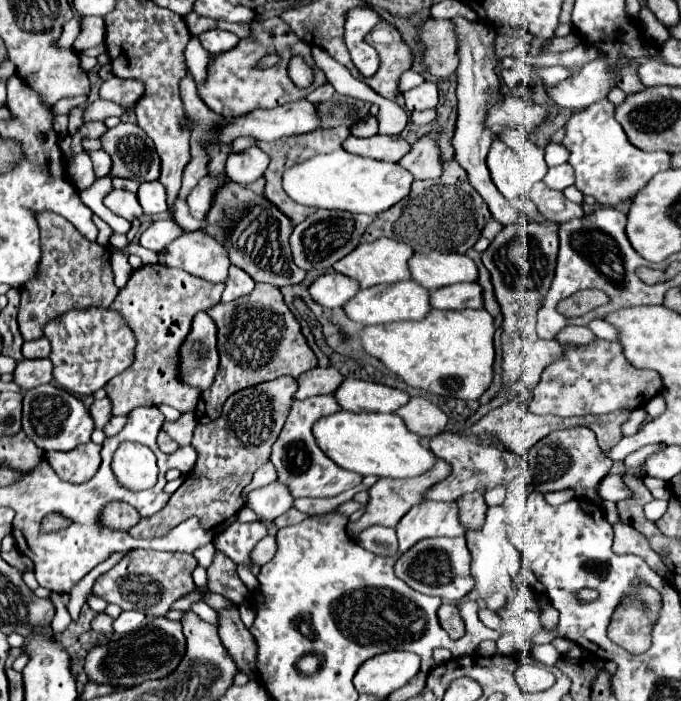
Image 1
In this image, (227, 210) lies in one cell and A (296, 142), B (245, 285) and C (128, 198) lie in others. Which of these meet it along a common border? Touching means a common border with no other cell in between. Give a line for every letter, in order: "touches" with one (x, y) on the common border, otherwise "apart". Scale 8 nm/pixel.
A: touches (280, 209)
B: touches (244, 271)
C: apart

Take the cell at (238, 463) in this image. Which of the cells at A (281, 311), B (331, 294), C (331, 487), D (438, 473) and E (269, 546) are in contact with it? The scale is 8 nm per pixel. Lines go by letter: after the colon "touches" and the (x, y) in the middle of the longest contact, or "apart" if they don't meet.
A: touches (243, 389)
B: apart
C: touches (280, 430)
D: apart
E: apart

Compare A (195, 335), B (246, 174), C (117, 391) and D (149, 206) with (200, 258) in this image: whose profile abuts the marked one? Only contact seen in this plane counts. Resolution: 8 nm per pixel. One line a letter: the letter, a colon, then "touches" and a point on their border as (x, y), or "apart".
A: apart
B: apart
C: touches (190, 273)
D: apart

